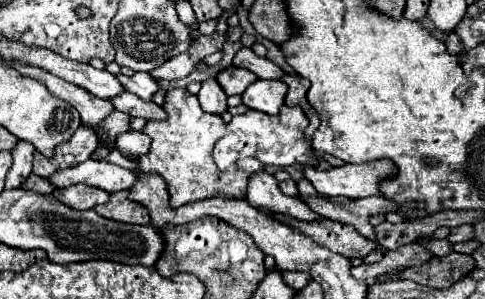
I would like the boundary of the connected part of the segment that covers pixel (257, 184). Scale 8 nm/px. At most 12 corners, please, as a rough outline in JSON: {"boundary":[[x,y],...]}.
{"boundary":[[266,172],[252,174],[254,208],[304,222],[324,220],[302,198],[290,198]]}

